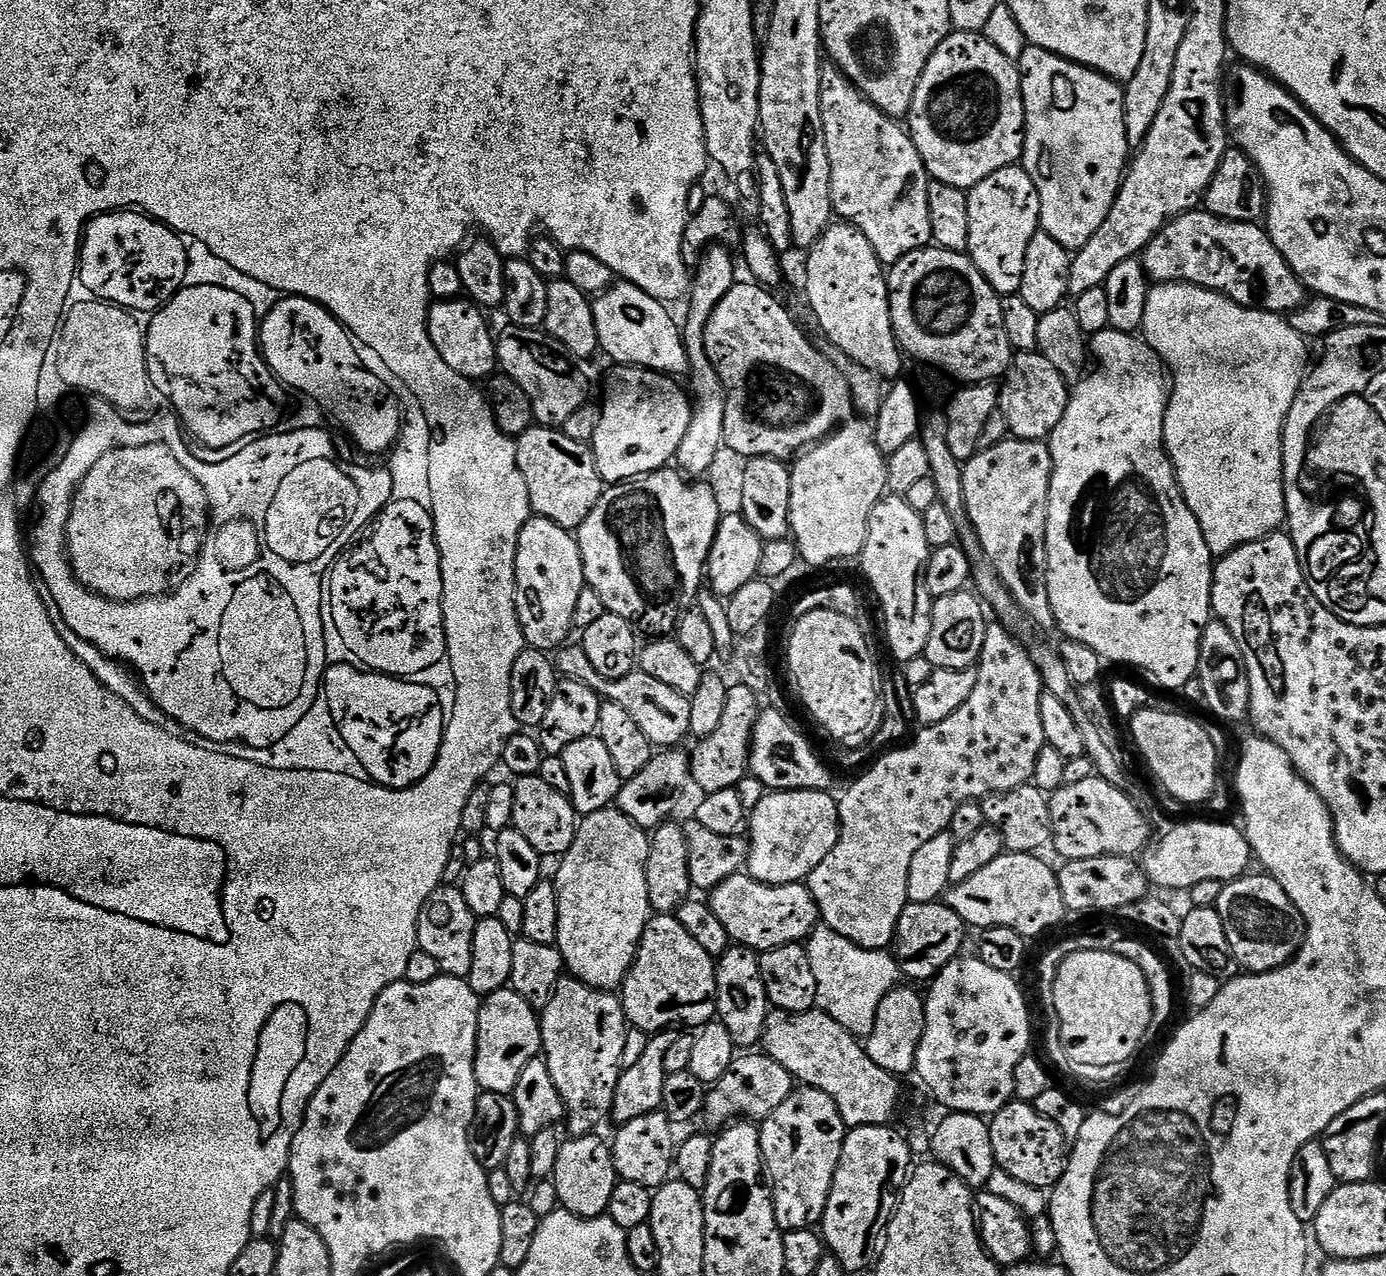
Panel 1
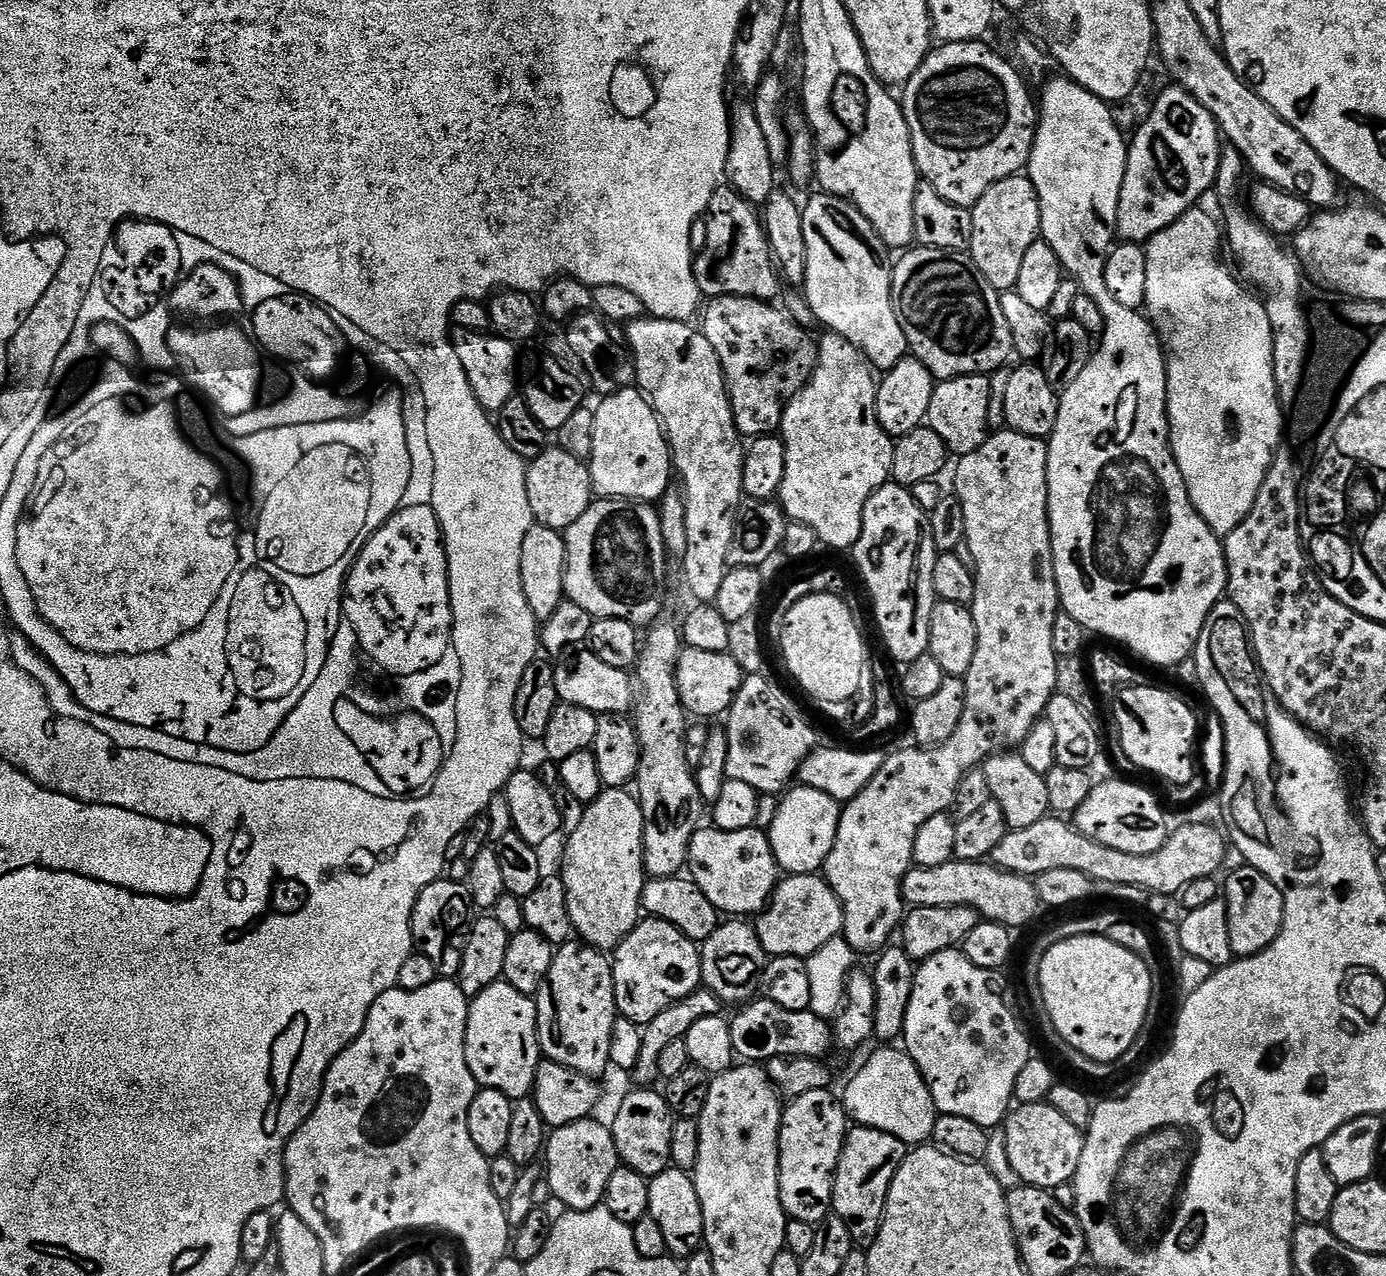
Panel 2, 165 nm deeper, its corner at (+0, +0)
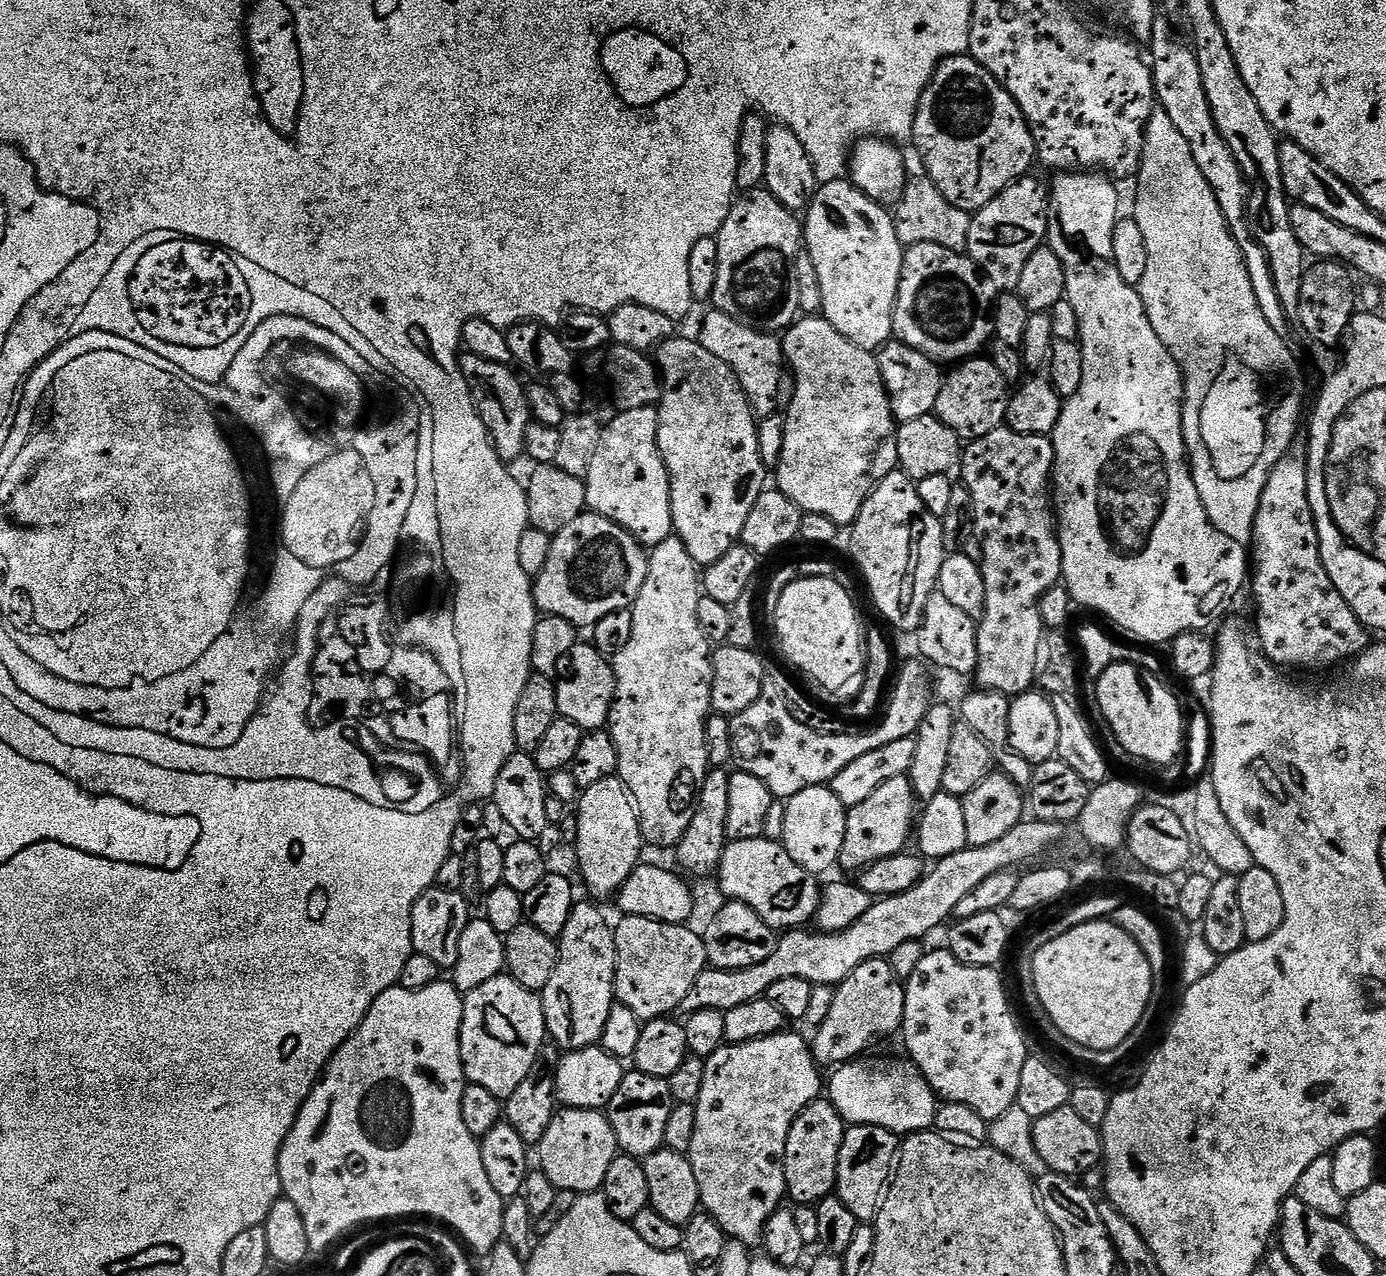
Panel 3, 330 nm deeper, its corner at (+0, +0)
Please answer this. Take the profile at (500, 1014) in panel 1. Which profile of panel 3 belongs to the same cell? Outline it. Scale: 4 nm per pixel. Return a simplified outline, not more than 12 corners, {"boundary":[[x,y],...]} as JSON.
{"boundary":[[514,977],[464,996],[468,1084],[514,1094],[545,1043],[544,1001]]}

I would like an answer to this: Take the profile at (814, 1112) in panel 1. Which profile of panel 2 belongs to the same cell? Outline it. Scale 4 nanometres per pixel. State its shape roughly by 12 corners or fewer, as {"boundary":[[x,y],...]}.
{"boundary":[[829,1089],[780,1117],[780,1201],[821,1224],[850,1117]]}

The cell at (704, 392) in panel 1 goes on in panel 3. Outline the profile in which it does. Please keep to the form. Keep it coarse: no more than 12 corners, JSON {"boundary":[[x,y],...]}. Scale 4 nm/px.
{"boundary":[[683,541],[647,553],[606,731],[671,849],[710,771],[710,641]]}

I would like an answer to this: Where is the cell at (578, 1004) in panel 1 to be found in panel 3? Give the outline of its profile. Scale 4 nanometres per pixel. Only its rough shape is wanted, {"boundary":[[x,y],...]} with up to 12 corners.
{"boundary":[[573,903],[546,982],[564,1052],[599,1045],[616,994],[616,934]]}

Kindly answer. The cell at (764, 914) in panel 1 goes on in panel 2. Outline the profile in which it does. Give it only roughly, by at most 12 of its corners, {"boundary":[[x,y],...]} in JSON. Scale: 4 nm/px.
{"boundary":[[785,875],[754,927],[769,957],[844,930],[823,875]]}

